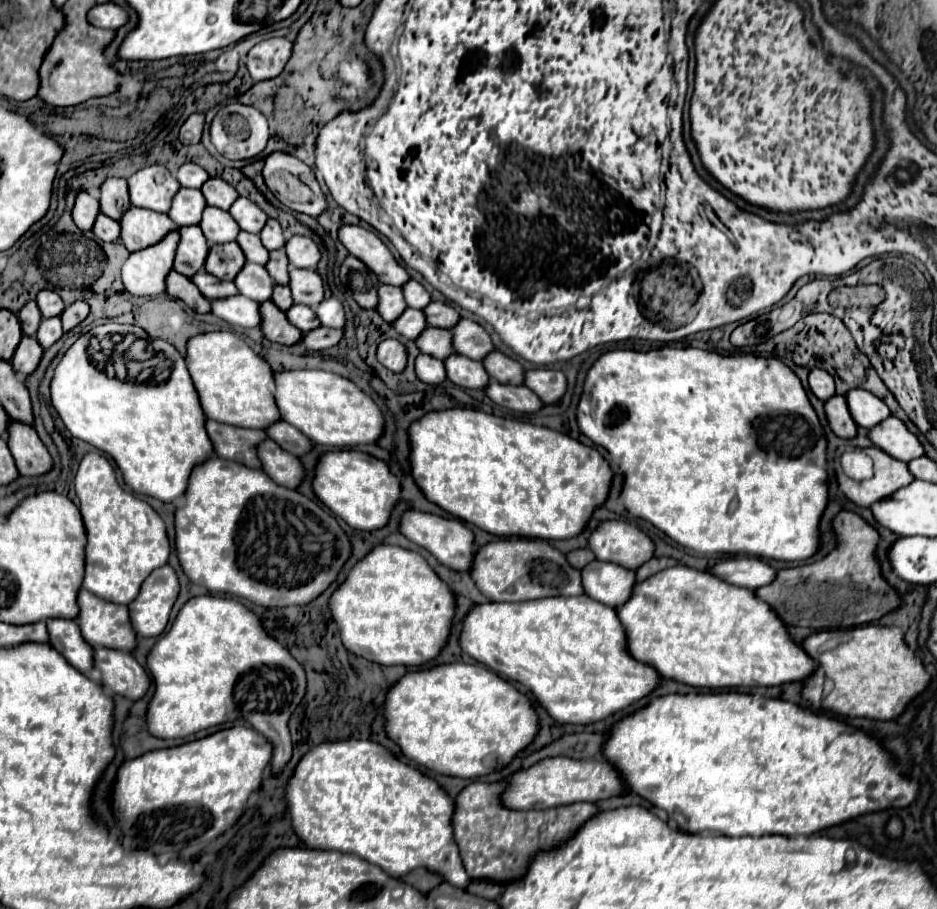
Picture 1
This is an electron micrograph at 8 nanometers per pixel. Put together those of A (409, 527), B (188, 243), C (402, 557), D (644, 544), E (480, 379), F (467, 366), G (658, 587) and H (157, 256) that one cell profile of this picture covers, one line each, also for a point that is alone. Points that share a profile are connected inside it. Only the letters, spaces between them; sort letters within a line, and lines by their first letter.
A
B
C
D
E F
G
H

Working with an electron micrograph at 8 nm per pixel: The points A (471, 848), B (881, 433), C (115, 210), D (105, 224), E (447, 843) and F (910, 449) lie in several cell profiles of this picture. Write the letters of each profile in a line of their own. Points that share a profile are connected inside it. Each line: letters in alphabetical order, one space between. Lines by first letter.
A
B F
C
D
E

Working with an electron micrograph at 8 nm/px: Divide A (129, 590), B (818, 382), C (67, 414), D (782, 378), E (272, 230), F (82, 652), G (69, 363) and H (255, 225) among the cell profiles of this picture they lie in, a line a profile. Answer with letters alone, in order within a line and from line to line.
A
B
C G
D
E
F
H

